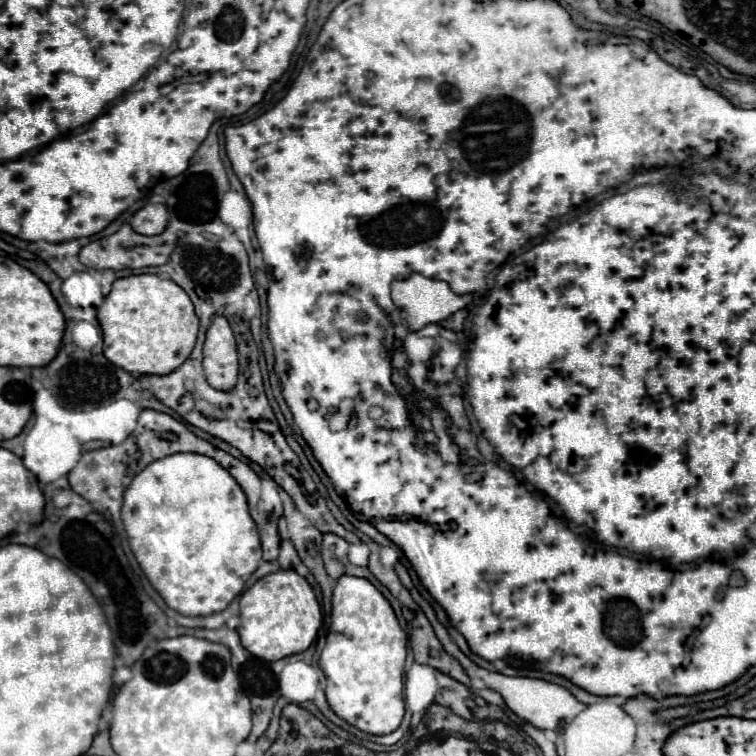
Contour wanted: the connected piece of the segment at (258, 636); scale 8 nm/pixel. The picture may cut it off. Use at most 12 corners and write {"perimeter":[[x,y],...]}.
{"perimeter":[[279,570],[243,592],[237,632],[267,662],[305,652],[313,588]]}

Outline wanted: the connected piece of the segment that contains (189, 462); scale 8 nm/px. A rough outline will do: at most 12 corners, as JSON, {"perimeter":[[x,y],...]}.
{"perimeter":[[179,452],[123,494],[165,604],[221,612],[261,562],[247,496]]}

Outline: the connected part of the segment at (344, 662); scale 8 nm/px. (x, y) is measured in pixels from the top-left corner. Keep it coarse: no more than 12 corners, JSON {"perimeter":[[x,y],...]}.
{"perimeter":[[341,576],[319,666],[367,734],[399,728],[407,634],[365,578]]}

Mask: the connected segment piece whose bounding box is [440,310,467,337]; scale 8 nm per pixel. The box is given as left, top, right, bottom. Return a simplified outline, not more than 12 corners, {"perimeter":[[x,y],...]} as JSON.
{"perimeter":[[463,310],[457,311],[442,321],[440,325],[452,328],[459,335],[462,332],[463,321],[467,316]]}

